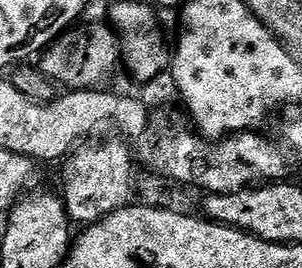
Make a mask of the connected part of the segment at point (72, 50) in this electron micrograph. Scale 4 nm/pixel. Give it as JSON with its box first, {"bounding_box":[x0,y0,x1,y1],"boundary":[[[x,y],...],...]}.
{"bounding_box":[41,23,123,90],"boundary":[[[109,23],[106,24],[94,24],[91,28],[78,26],[63,32],[41,53],[41,73],[55,85],[66,87],[66,90],[98,90],[109,85],[106,83],[117,74],[118,68],[120,72],[123,59],[119,33]]]}

